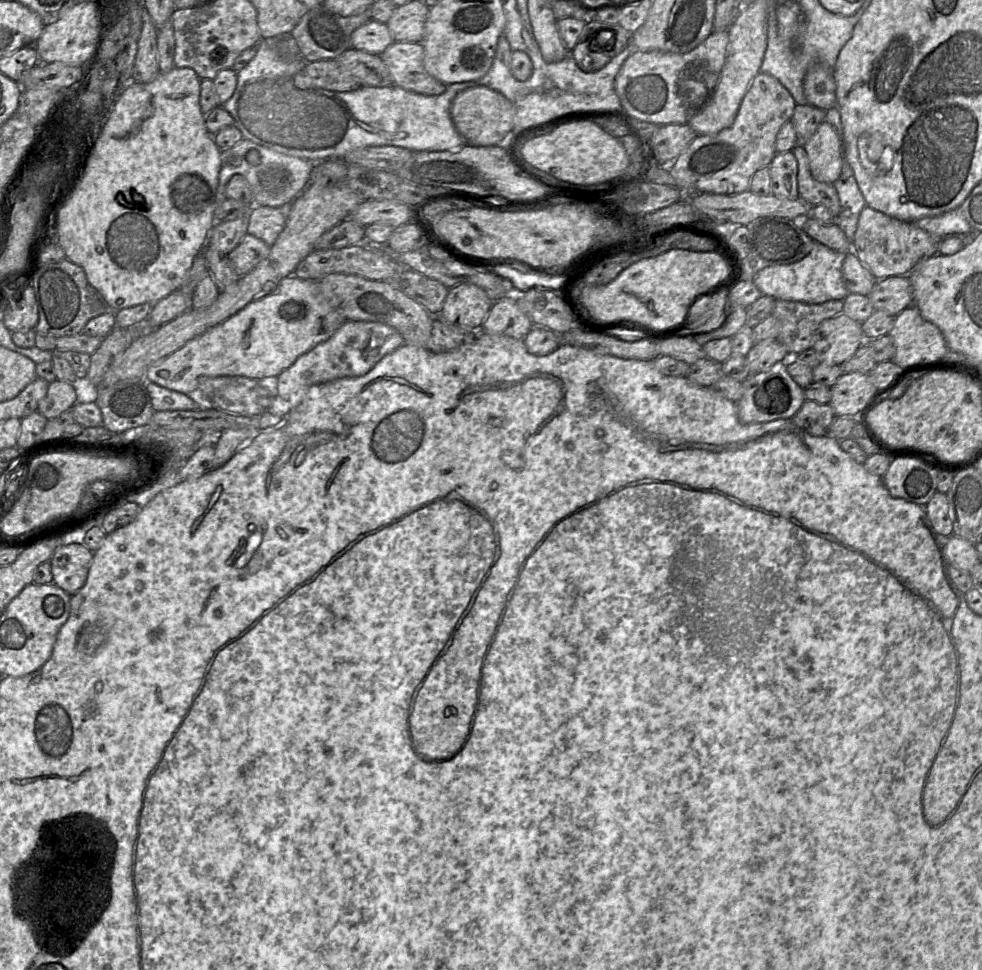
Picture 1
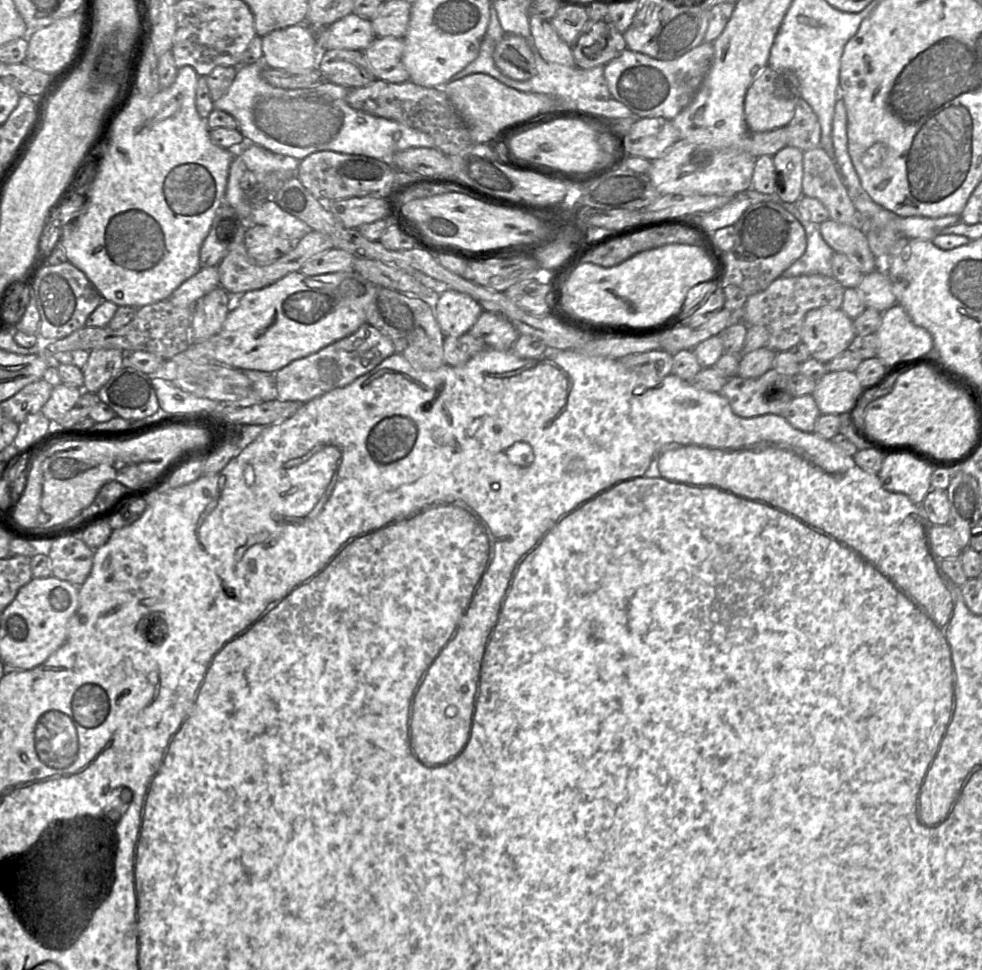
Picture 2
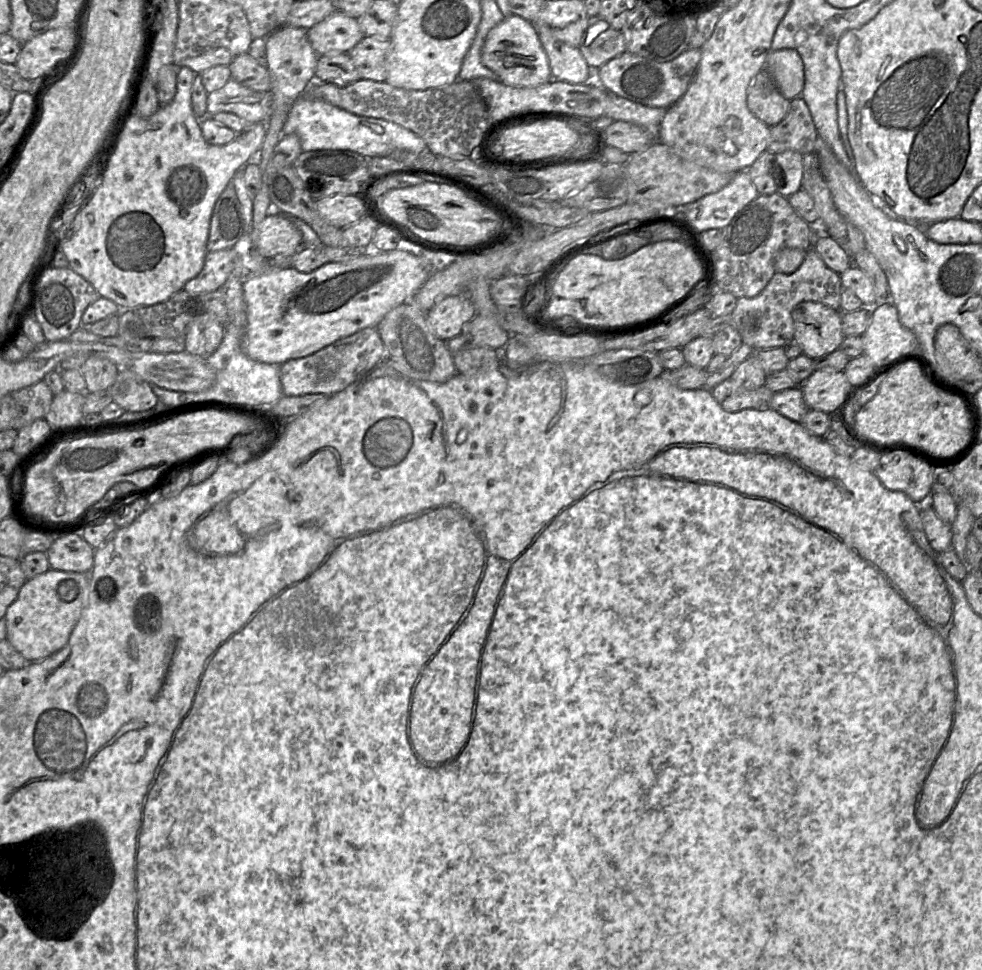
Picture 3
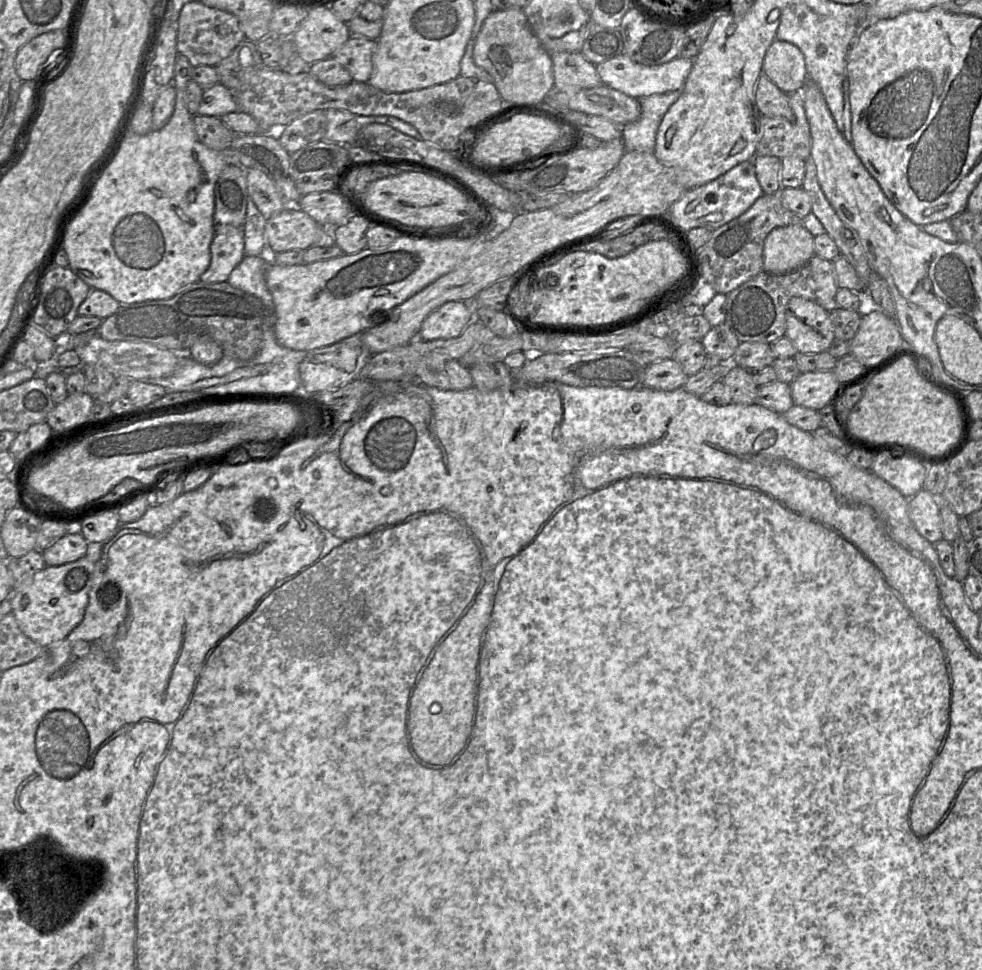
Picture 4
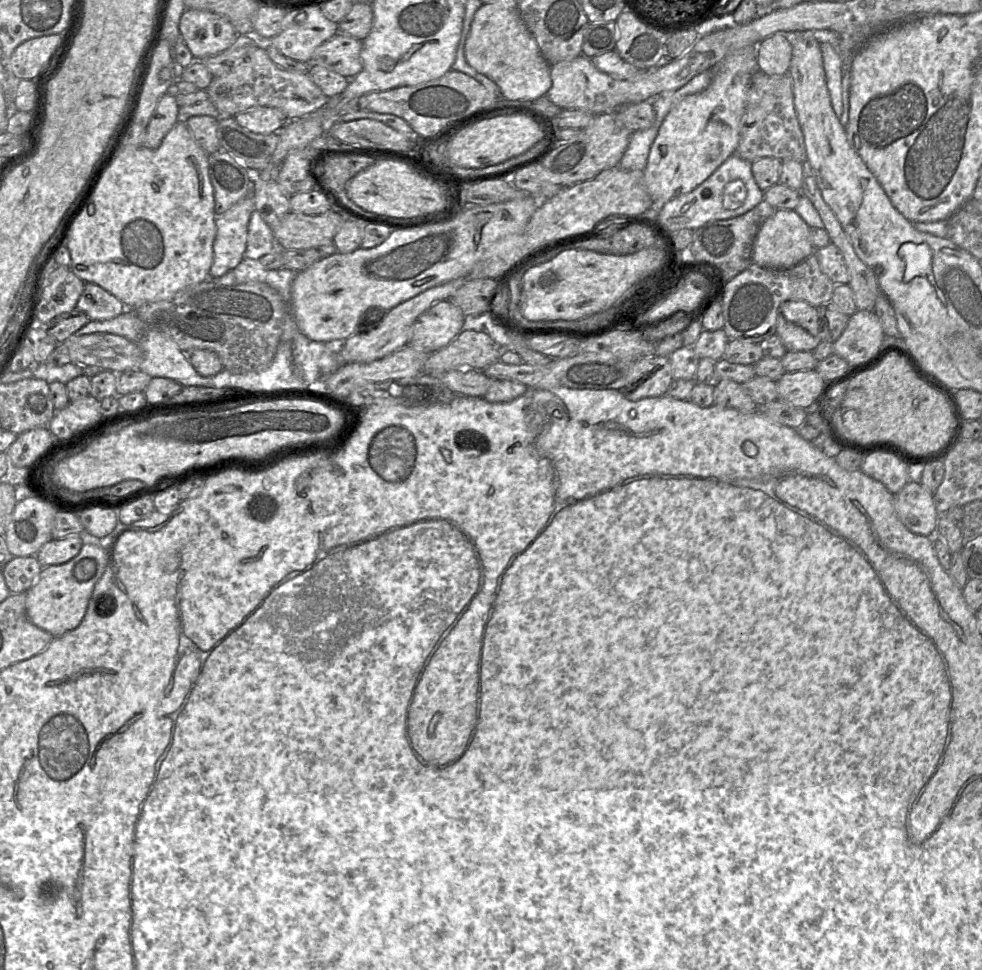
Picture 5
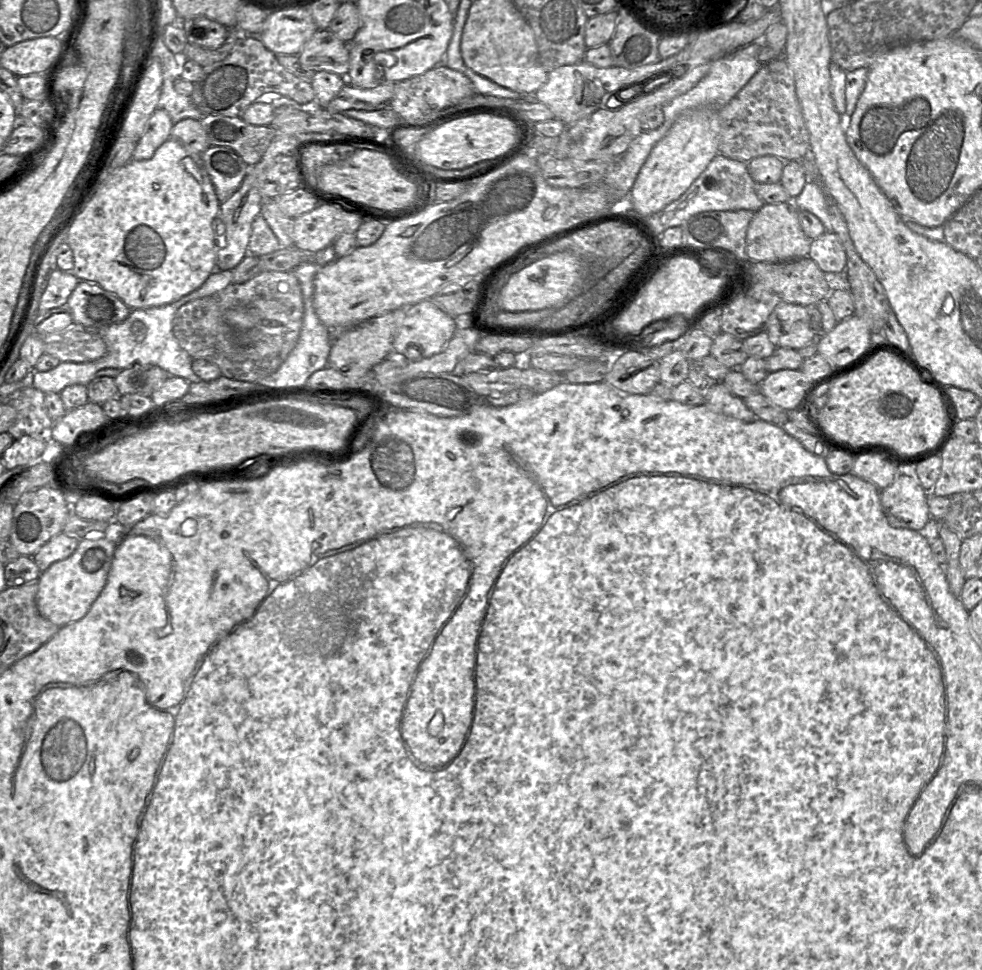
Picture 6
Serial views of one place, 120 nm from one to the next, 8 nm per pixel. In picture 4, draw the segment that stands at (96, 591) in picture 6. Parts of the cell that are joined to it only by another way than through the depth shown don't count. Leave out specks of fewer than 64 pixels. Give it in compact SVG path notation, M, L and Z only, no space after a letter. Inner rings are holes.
M87 556L63 565L46 565L19 589L14 590L10 596L11 613L15 616L23 633L45 648L66 638L84 617L89 602L89 591L94 571L95 563L89 560Z

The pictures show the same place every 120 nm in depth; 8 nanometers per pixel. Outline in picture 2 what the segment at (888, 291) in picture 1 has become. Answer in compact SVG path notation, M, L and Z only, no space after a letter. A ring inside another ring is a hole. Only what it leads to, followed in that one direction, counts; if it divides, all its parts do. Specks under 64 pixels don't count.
M875 270L864 274L857 289L866 308L874 308L883 313L898 303L893 282L886 271Z

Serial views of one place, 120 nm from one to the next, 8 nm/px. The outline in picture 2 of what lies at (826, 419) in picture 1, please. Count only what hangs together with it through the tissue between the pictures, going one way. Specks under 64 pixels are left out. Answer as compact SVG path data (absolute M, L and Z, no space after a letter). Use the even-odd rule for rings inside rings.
M812 395L793 397L787 408L780 414L794 428L814 433L814 426L821 415Z

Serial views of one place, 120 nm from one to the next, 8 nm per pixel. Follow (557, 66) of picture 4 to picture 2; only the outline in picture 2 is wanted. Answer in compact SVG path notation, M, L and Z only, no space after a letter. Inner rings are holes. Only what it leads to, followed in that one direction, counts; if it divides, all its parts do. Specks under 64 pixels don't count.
M530 15L529 26L534 45L545 61L575 67L571 46L559 37L549 20Z

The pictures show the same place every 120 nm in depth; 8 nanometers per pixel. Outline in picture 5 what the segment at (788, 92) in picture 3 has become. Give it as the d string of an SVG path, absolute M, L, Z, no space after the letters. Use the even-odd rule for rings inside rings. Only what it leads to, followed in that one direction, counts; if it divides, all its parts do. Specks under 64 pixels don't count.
M775 33L758 44L758 70L767 75L781 75L789 72L792 45L785 34L787 33Z

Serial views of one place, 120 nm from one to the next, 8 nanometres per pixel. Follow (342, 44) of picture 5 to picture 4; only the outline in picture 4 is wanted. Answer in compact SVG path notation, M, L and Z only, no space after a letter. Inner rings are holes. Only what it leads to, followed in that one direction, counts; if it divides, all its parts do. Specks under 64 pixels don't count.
M351 36L332 57L349 71L352 81L367 83L373 71L376 48L377 40Z

